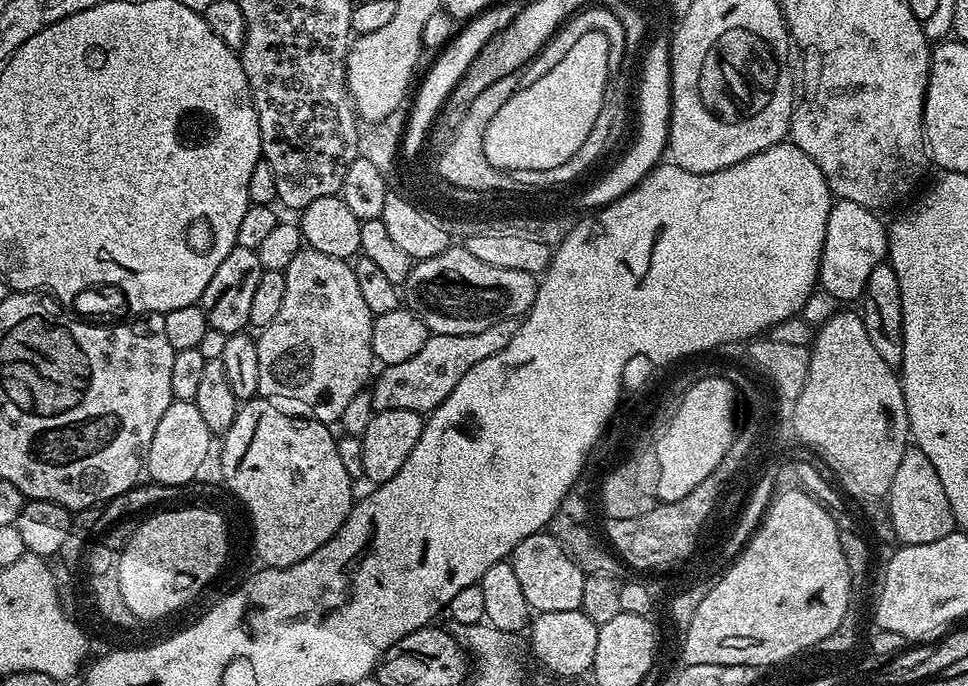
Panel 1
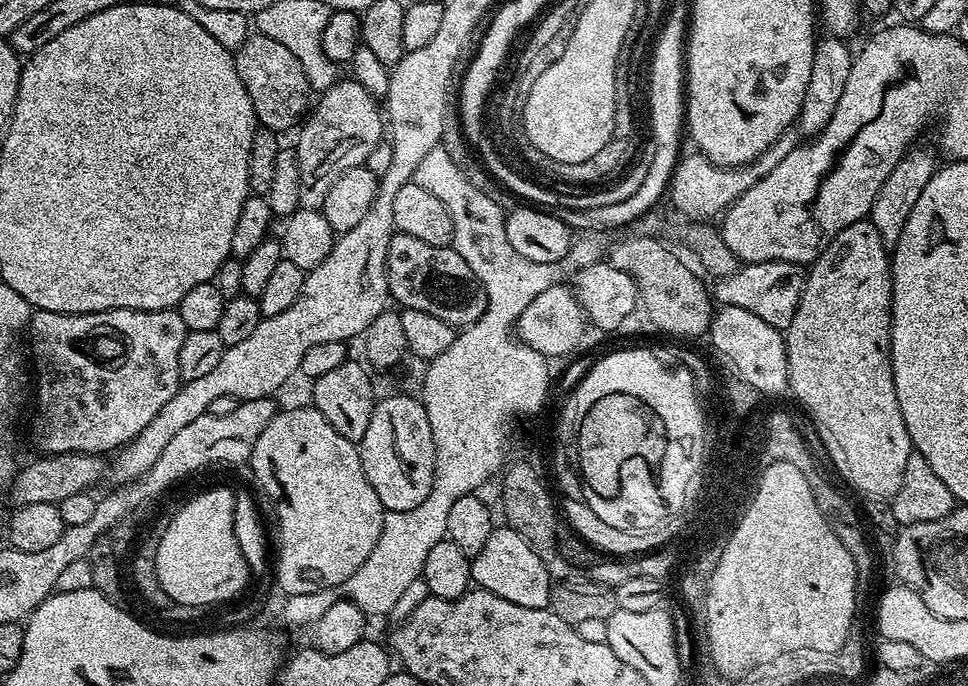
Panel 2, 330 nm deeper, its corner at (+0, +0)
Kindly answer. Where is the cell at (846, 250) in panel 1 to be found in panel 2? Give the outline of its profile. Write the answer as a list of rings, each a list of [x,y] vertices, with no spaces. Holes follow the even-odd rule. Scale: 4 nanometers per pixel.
[[[754,262],[737,267],[734,274],[721,276],[711,285],[711,299],[720,306],[742,306],[750,310],[750,314],[758,314],[762,322],[770,322],[770,326],[787,330],[794,318],[794,310],[802,298],[802,290],[806,272],[794,262]]]

